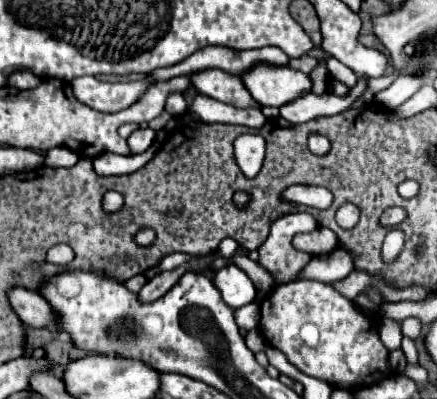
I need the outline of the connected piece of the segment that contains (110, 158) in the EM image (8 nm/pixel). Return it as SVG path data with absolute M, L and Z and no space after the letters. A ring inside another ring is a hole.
M155 142L153 146L149 146L149 150L135 154L135 156L115 156L115 154L103 154L97 156L93 160L93 170L99 176L123 176L123 174L131 174L139 168L143 168L161 148L161 142Z

